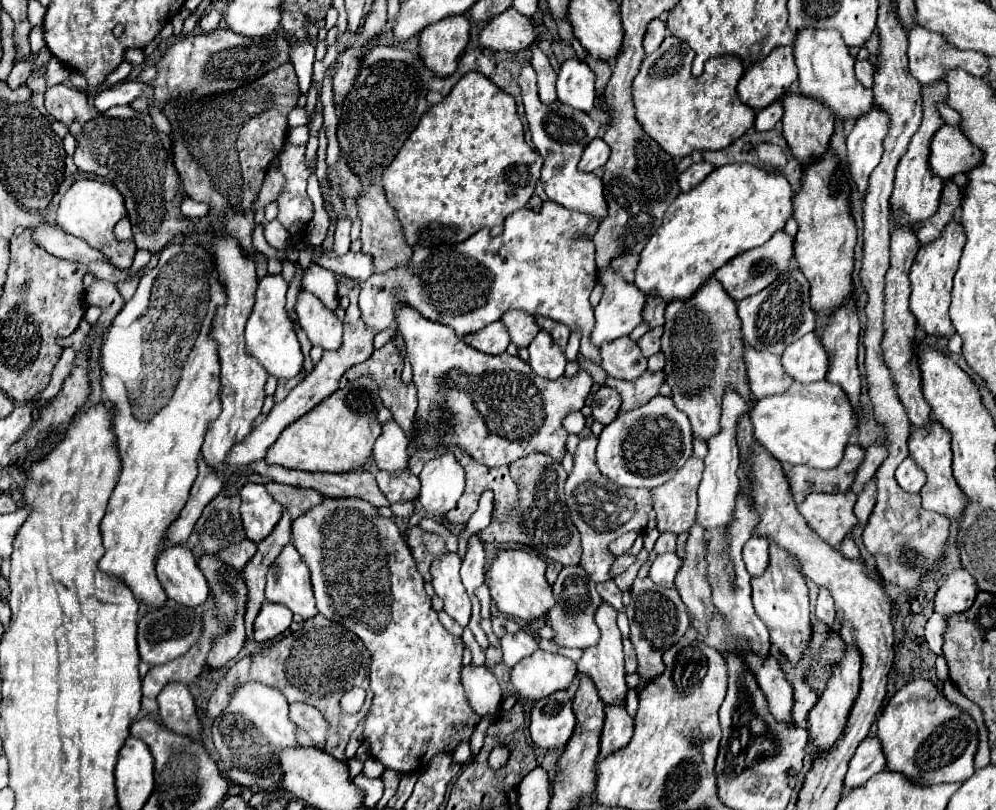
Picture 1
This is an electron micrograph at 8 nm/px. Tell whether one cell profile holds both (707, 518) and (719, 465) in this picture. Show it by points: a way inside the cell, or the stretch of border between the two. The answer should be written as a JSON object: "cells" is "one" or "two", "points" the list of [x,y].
{"cells":"one","points":[[719,504]]}

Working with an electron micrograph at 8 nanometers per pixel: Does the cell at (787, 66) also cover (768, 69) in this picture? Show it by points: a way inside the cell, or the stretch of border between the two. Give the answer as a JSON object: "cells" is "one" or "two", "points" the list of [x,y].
{"cells":"one","points":[[782,77]]}

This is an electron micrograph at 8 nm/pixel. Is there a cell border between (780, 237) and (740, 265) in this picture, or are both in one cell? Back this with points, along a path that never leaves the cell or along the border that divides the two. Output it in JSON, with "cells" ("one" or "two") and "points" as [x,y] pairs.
{"cells":"one","points":[[755,254]]}

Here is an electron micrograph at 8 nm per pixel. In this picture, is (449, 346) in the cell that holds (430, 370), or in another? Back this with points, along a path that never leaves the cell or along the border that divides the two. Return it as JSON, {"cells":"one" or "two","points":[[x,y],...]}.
{"cells":"one","points":[[440,360]]}

